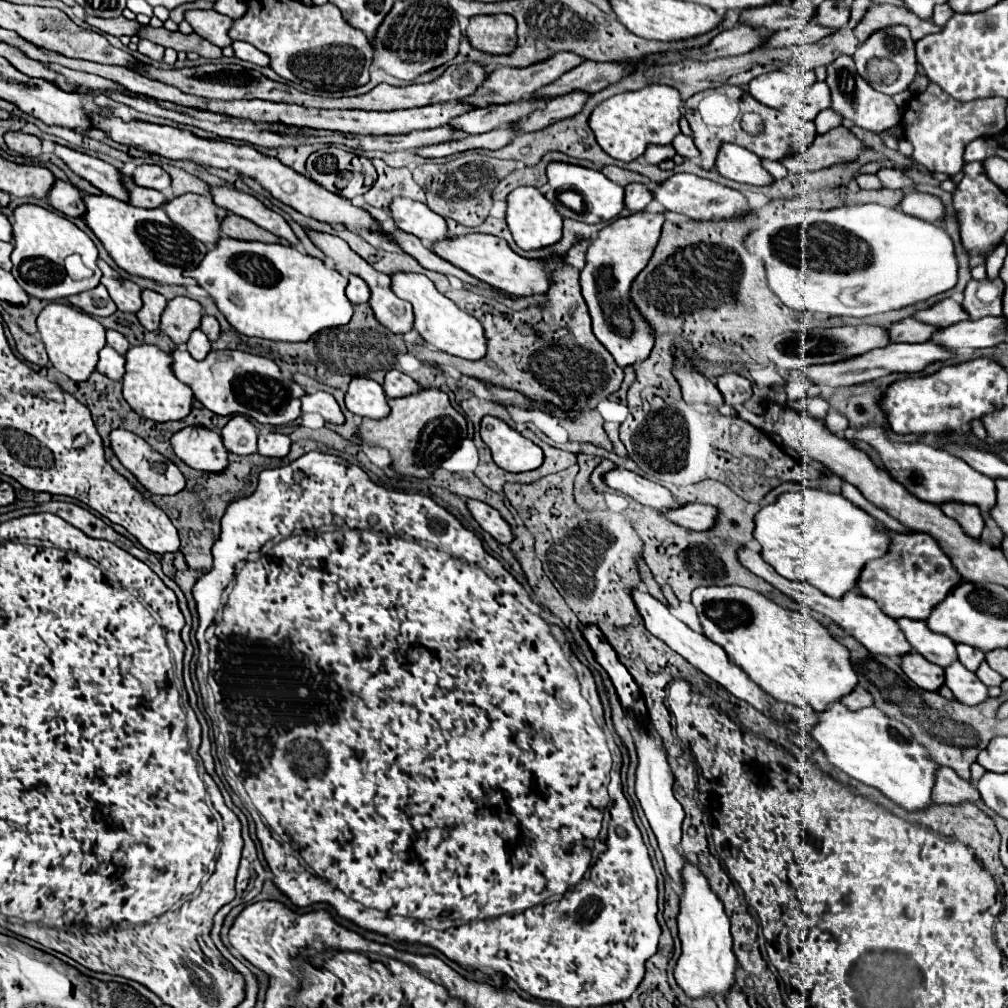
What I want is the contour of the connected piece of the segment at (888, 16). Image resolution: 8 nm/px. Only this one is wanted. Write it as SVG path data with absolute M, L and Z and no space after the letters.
M880 4L880 6L870 6L868 8L868 12L862 18L862 22L856 26L854 36L860 42L864 42L874 32L884 30L884 28L890 28L890 26L898 26L898 24L902 24L902 26L906 26L910 30L914 42L920 40L922 36L928 36L928 34L934 34L934 32L940 32L942 30L934 22L928 22L928 20L918 18L908 8L900 8L900 6L892 6L892 4Z

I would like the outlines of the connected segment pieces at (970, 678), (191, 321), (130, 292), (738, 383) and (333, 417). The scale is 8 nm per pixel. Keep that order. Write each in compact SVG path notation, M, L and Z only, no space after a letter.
M958 660L946 668L946 686L954 692L954 698L966 706L982 704L988 698L988 688L978 680L976 674L962 668Z
M178 296L168 302L160 320L160 330L166 332L174 344L184 344L192 330L200 328L200 320L202 306L196 300Z
M98 260L98 268L102 270L102 284L106 286L110 298L114 300L114 304L118 306L118 310L122 312L138 312L142 306L140 300L140 286L120 278L120 274L110 268L104 260Z
M726 372L726 374L718 376L716 386L722 392L726 404L744 404L752 396L750 380L746 380L744 376L740 376L736 372Z
M326 392L306 394L302 398L302 412L318 412L326 422L332 422L332 424L344 424L346 422L334 396L326 394Z

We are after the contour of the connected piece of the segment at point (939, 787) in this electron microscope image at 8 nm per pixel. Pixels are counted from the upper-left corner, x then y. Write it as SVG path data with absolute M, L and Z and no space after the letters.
M942 766L938 770L938 780L934 784L934 800L938 804L960 806L966 802L978 802L980 794L970 782L962 780L952 768Z

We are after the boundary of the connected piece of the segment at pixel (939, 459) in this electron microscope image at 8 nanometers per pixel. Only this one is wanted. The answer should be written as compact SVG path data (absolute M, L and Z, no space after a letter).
M866 424L862 428L848 428L844 432L846 440L858 440L866 442L868 446L874 448L874 452L880 456L884 468L888 474L900 482L910 494L918 496L924 502L932 504L942 504L946 500L962 500L964 504L976 504L984 514L990 512L996 500L996 488L994 480L976 472L972 466L968 466L964 460L958 460L956 456L950 456L944 450L920 444L920 442L892 442L888 438L888 432L884 426L878 424Z

